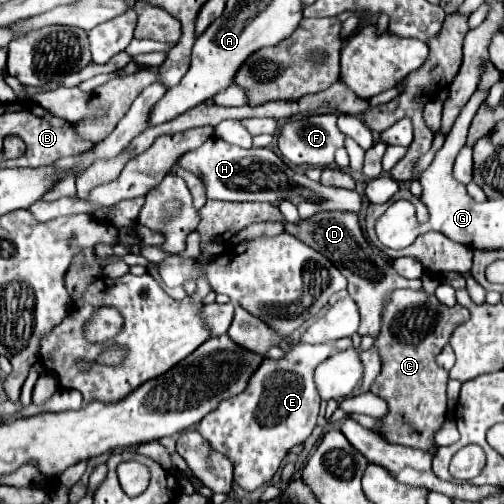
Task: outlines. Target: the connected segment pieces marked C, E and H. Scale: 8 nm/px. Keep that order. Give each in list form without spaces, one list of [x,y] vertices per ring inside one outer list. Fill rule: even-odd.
[[[394,290],[382,310],[382,328],[374,340],[374,348],[380,352],[382,370],[376,376],[370,392],[386,400],[388,414],[380,418],[380,426],[374,428],[388,444],[402,444],[436,454],[436,432],[444,424],[446,416],[446,384],[448,372],[434,362],[434,356],[448,344],[450,334],[468,320],[468,310],[460,304],[446,308],[438,304],[434,296],[426,296],[424,290]]]
[[[294,344],[280,360],[264,356],[248,386],[240,394],[222,400],[198,422],[198,432],[232,462],[234,482],[246,492],[268,484],[286,452],[296,444],[304,444],[312,434],[320,408],[312,374],[330,354],[334,354],[332,344]]]
[[[216,136],[206,140],[202,148],[188,152],[178,160],[178,166],[194,172],[202,178],[206,186],[208,200],[228,200],[228,202],[272,202],[290,200],[296,204],[300,218],[312,216],[320,210],[342,210],[358,212],[362,208],[362,196],[356,190],[344,190],[336,186],[324,186],[320,180],[310,180],[308,176],[292,170],[282,162],[270,148],[238,148]]]

